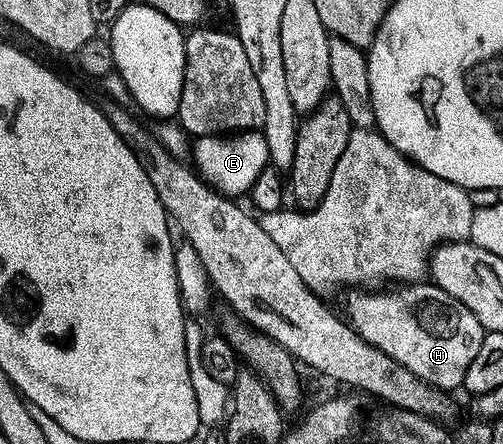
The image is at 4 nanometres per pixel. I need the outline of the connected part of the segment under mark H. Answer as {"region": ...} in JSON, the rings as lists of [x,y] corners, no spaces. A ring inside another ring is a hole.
{"region":[[[431,281],[396,285],[391,289],[376,291],[373,295],[360,291],[349,297],[347,318],[353,330],[386,353],[386,357],[414,373],[414,377],[445,393],[451,392],[455,383],[456,386],[463,384],[470,361],[482,349],[484,327],[462,301],[450,297],[450,293]]]}

